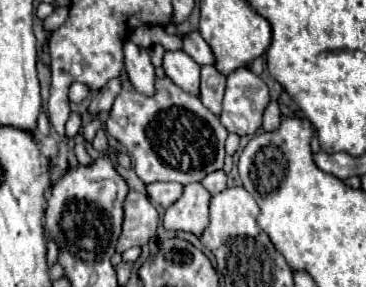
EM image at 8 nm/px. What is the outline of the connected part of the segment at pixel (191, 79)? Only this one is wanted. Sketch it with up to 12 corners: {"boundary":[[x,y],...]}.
{"boundary":[[167,51],[167,77],[199,95],[199,65],[185,51]]}

